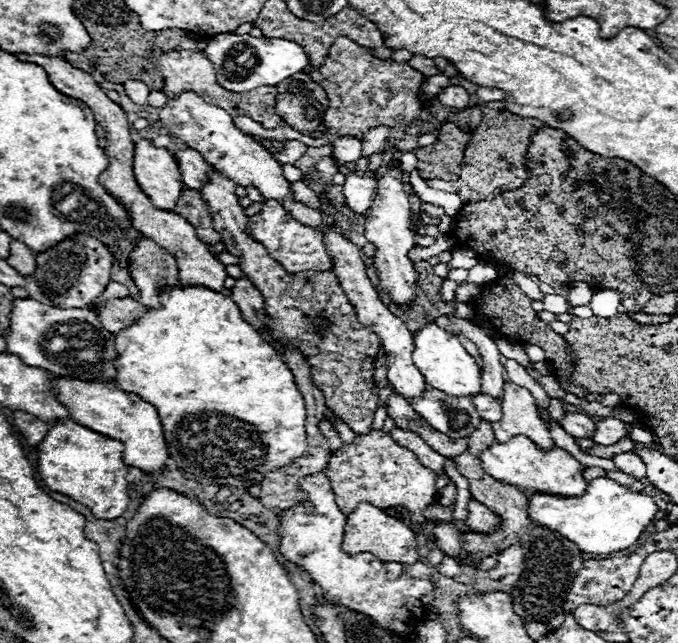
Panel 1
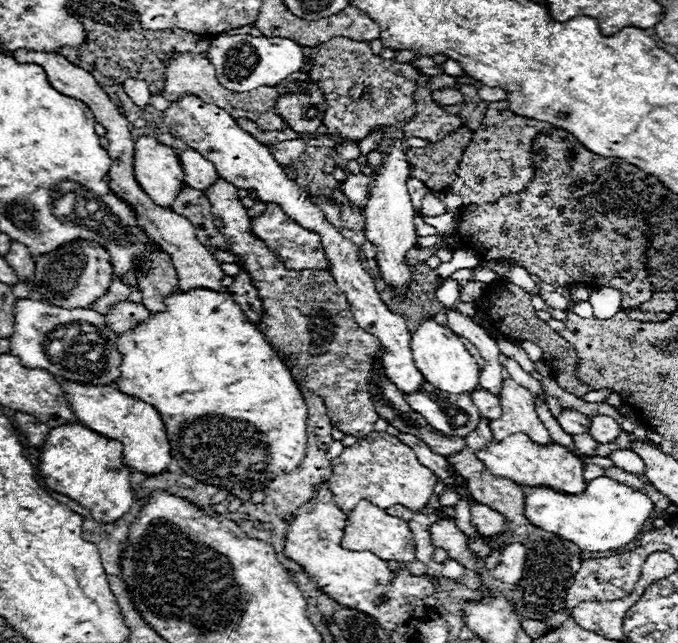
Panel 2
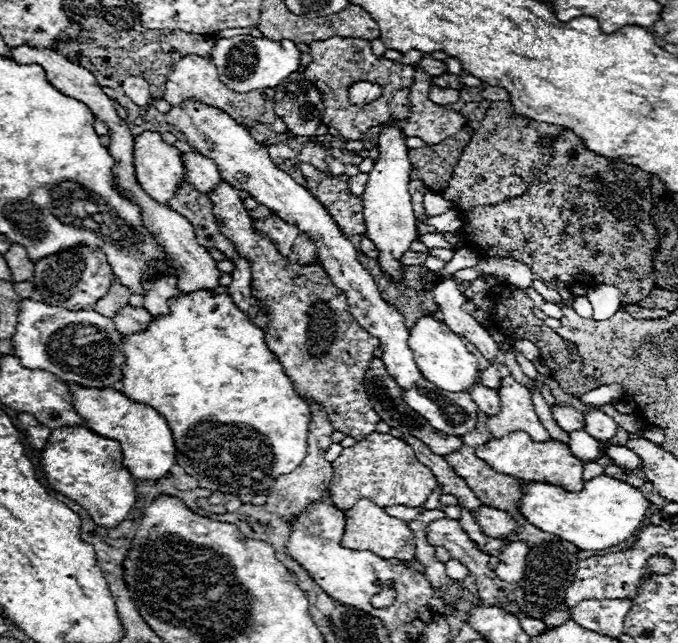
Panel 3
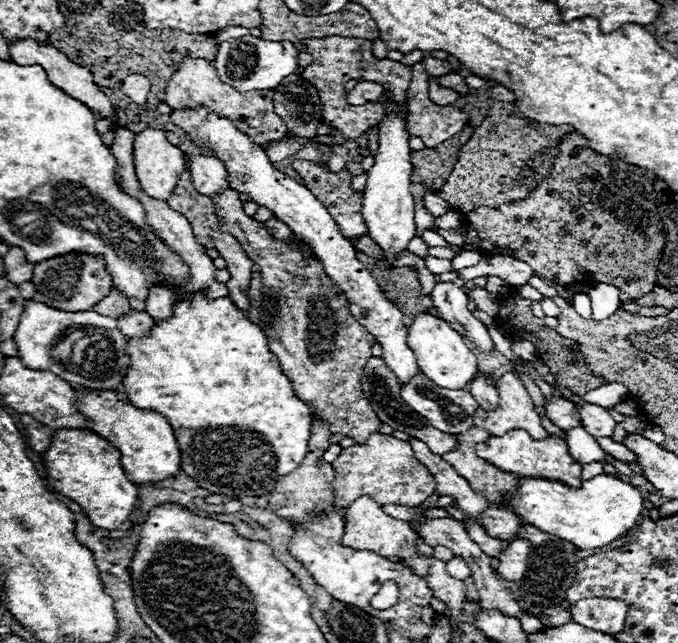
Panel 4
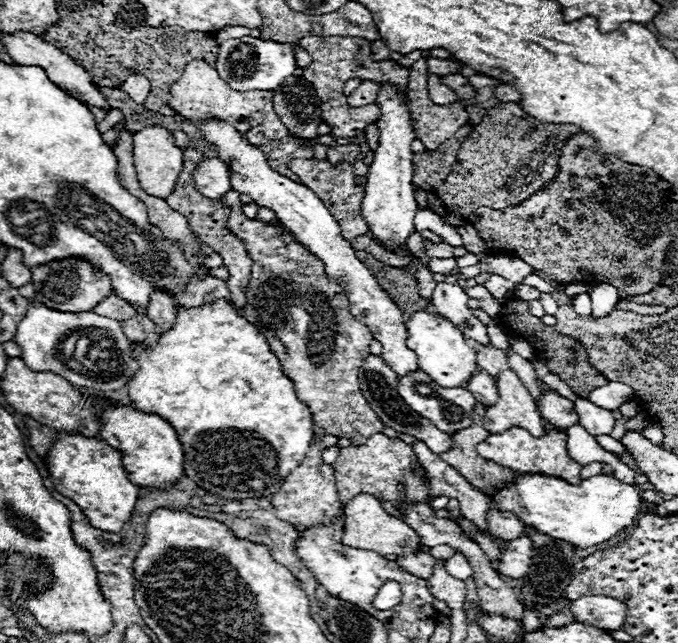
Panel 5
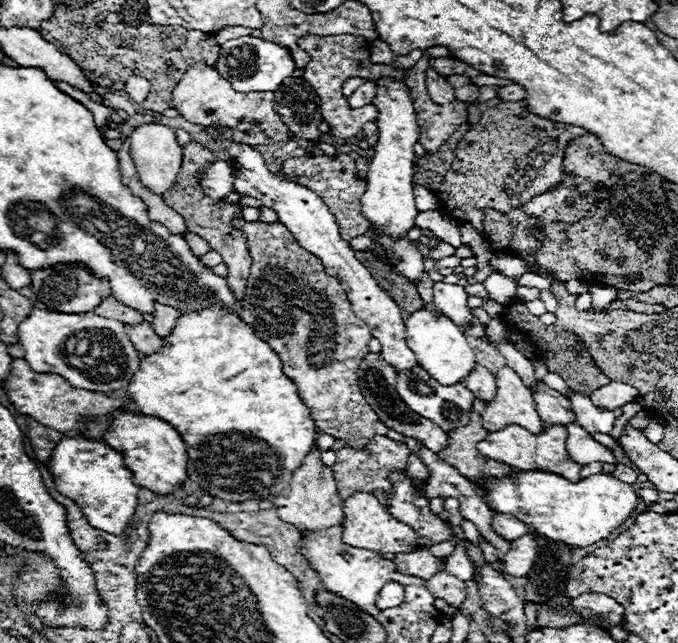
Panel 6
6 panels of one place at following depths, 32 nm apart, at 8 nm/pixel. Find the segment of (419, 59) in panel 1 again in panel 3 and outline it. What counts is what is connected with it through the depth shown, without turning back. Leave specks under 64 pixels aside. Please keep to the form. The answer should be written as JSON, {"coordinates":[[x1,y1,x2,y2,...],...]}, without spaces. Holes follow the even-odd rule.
{"coordinates":[[424,56,418,64,420,64,420,66,424,68,424,72,430,74,430,76,442,76,442,74,446,74,446,64,440,62,440,60,434,60,432,56]]}

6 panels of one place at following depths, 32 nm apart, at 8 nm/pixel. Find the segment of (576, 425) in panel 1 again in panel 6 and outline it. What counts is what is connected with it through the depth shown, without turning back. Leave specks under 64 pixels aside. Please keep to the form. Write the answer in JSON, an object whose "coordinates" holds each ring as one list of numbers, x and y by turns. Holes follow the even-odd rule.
{"coordinates":[[536,380,534,386,534,404,544,424,568,424,574,422,574,412,570,410,570,400,558,390,550,388,542,380]]}

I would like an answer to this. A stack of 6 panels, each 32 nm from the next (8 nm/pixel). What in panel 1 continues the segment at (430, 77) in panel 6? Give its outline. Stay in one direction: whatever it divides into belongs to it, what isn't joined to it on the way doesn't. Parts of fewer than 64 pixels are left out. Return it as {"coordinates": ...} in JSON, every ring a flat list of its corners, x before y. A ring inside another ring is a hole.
{"coordinates":[[460,86,444,88,444,90,438,92,434,98,436,98,440,104,452,106,452,108,466,108,466,106,468,106,468,94,466,94,464,88,460,88]]}

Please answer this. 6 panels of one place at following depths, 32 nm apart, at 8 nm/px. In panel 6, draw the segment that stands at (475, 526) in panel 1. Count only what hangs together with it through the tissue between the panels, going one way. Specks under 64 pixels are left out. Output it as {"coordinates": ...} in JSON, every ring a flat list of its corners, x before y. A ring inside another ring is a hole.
{"coordinates":[[494,512,492,524,494,524,494,530,496,530,502,538,506,538,506,540,510,540,510,542,530,532,530,526,528,526,528,524,524,524,522,520,518,520,518,518,510,516,510,514,498,514,498,512]]}

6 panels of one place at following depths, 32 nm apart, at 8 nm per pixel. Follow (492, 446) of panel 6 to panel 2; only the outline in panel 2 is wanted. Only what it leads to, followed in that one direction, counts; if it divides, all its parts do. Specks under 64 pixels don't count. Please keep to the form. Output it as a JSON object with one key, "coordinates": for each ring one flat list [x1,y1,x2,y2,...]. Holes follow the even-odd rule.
{"coordinates":[[512,434,504,440,492,440,490,444,486,444,486,448,478,450,476,456,486,464,486,468,498,476,510,478,522,486,550,486,550,488,558,488,562,492,570,492,570,494,578,494,586,488,586,480,582,478,582,460,578,460,572,452,568,452,564,446,560,444,536,444,532,442,526,434]]}

